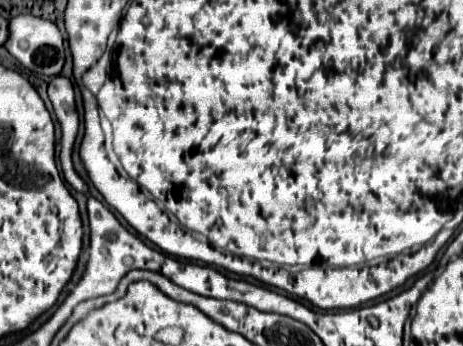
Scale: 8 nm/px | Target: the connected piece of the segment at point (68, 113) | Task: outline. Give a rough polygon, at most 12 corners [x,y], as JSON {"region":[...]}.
{"region":[[54,76],[48,84],[62,124],[60,160],[64,176],[78,192],[88,184],[76,174],[72,150],[80,116],[74,86]]}

